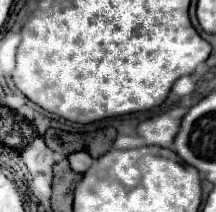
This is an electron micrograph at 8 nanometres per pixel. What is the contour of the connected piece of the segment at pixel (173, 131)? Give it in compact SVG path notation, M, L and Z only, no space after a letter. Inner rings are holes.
M173 107L157 117L151 117L143 123L139 123L137 133L145 139L147 145L159 145L159 147L171 147L173 139L179 131L181 119L187 113L183 107Z

